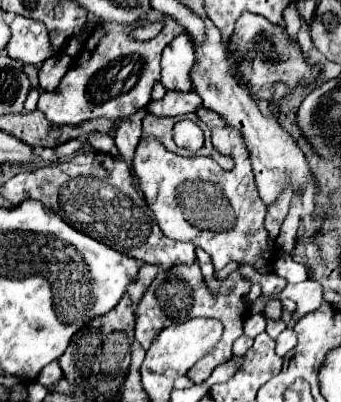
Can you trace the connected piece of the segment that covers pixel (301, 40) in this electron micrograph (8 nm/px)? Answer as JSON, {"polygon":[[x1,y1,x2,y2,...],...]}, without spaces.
{"polygon":[[302,26,300,32,298,32,298,44,300,44,300,50,304,52,304,58,308,60,308,52,312,50,312,38,310,38,310,28,308,26]]}

